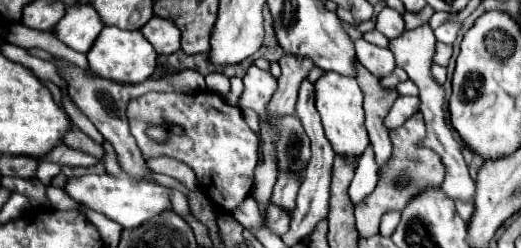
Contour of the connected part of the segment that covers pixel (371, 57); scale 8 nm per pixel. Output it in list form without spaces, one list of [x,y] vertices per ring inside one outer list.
[[[365,39],[355,41],[355,51],[357,59],[379,79],[387,77],[395,69],[395,59],[389,49],[381,49],[377,45],[367,43]]]

